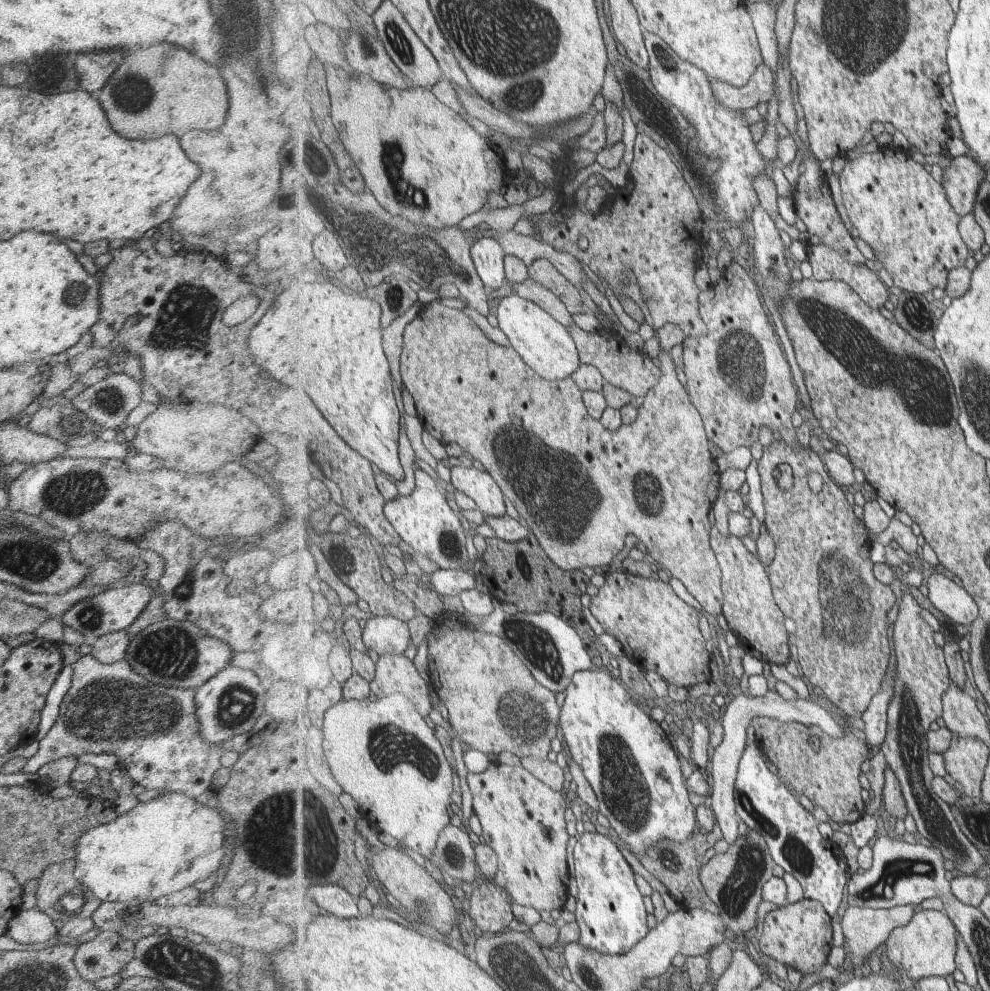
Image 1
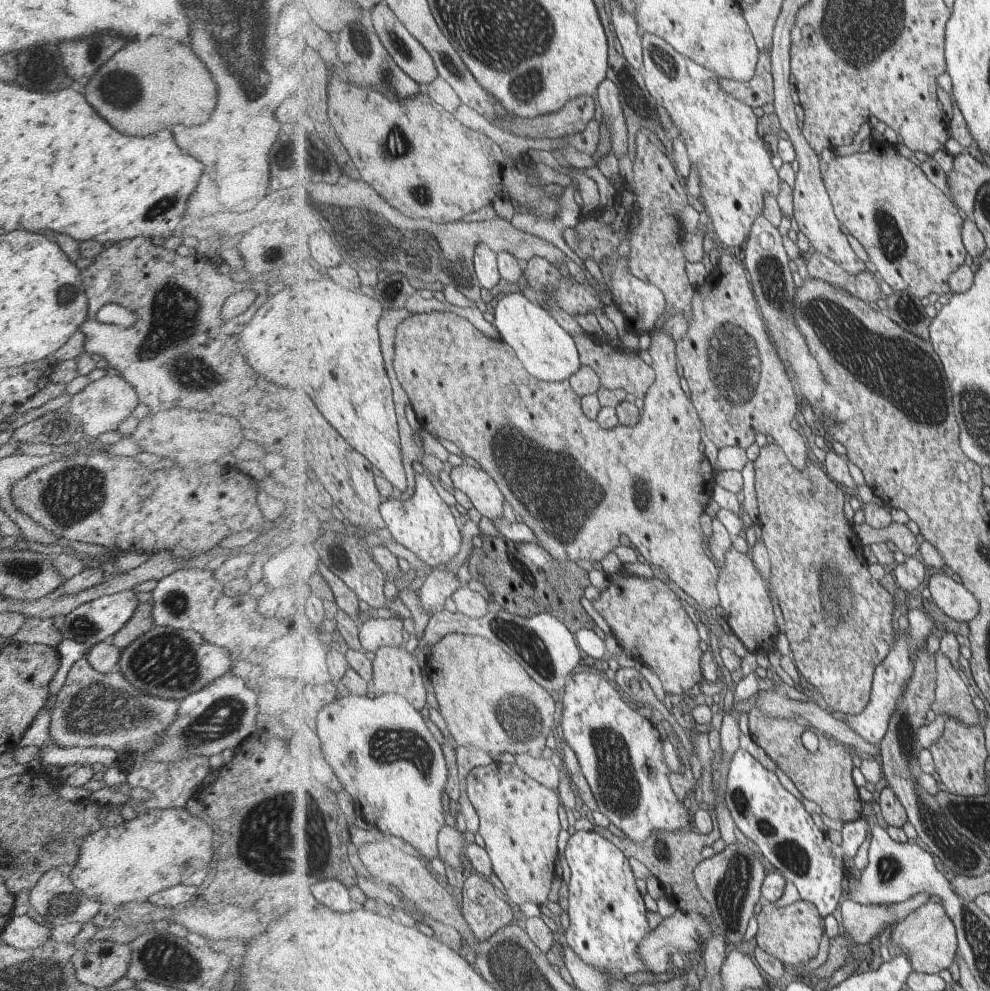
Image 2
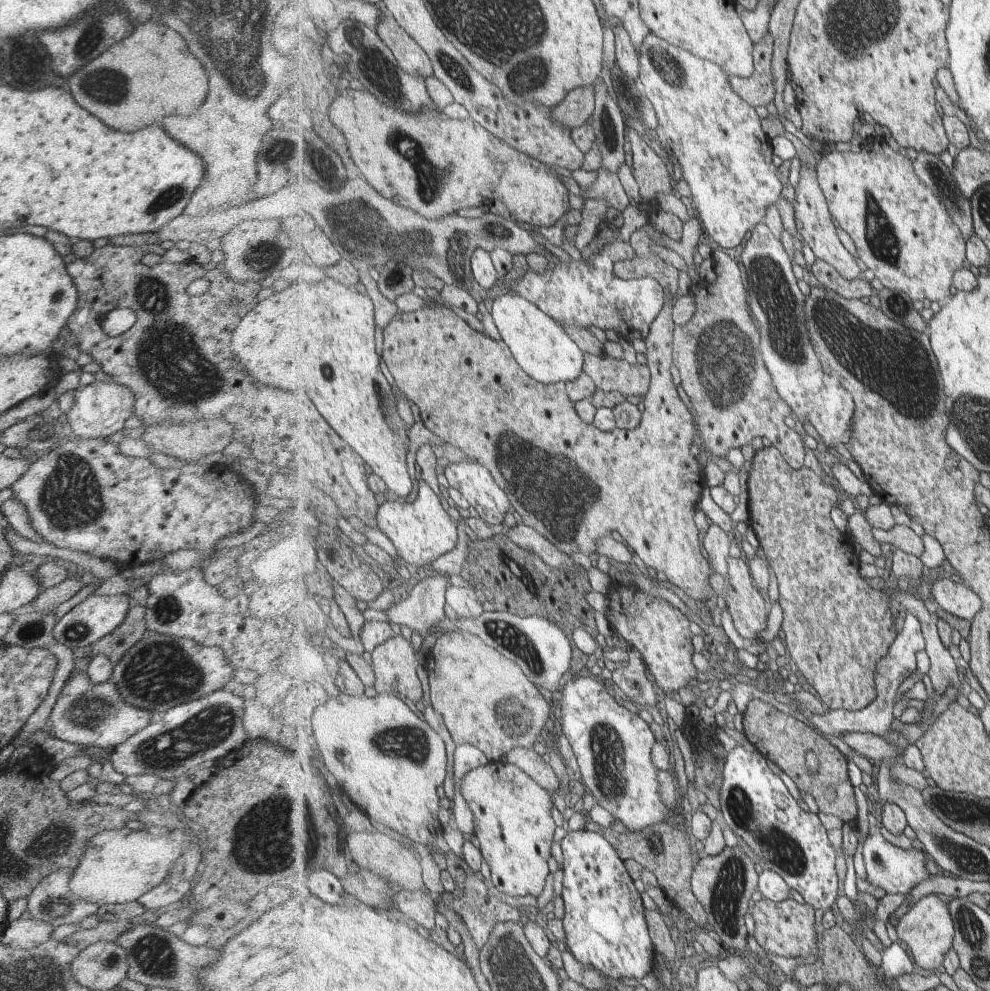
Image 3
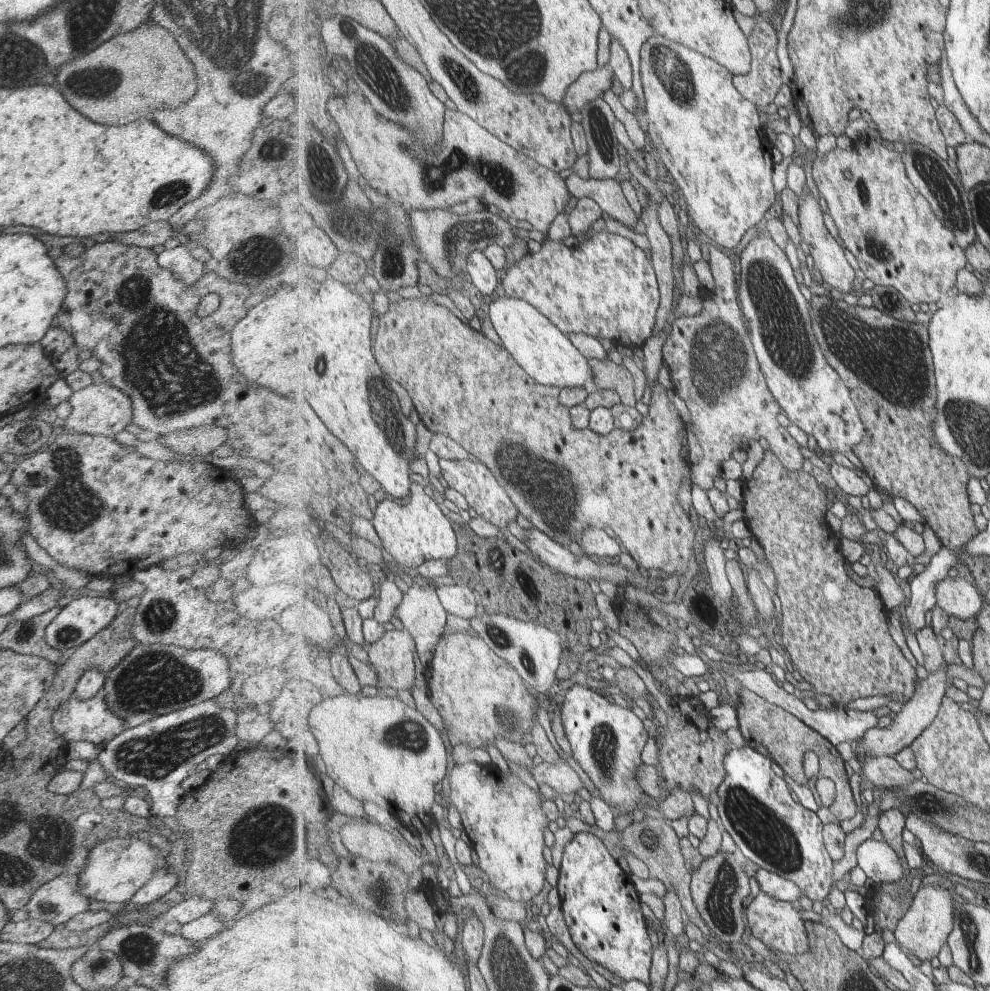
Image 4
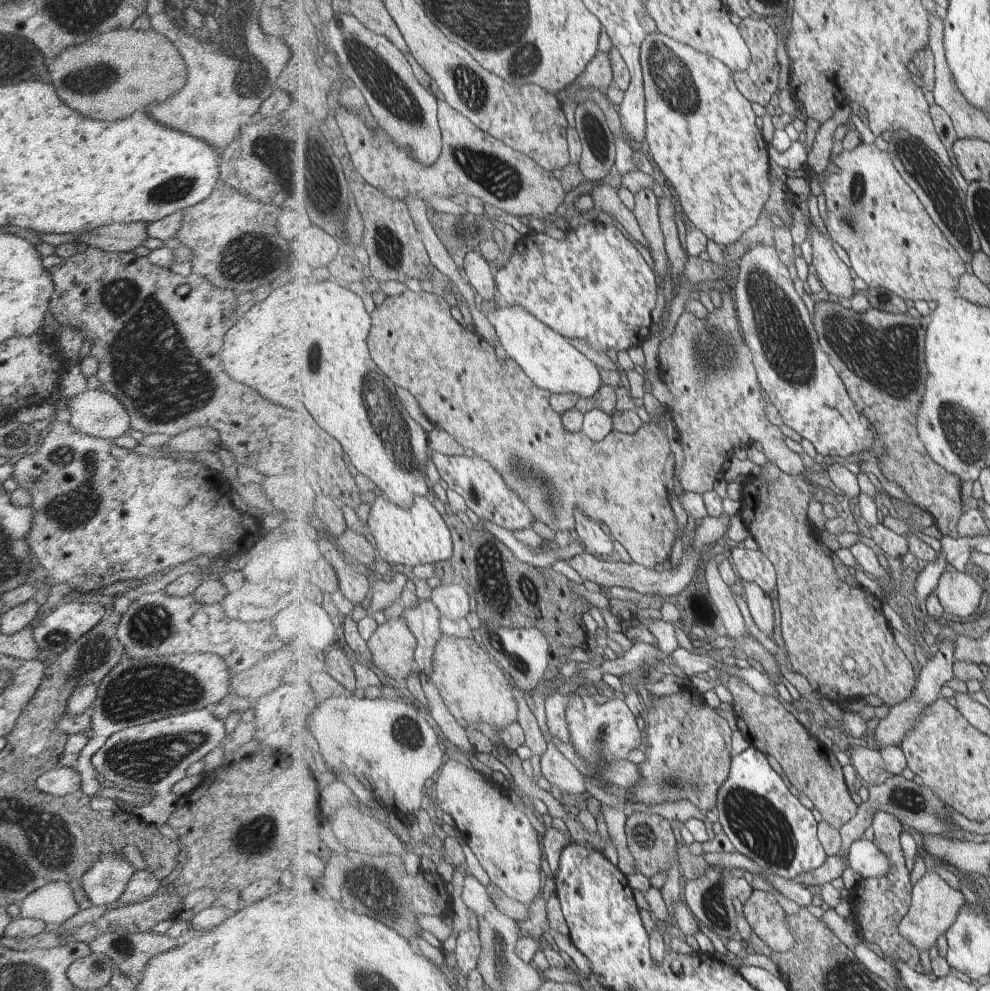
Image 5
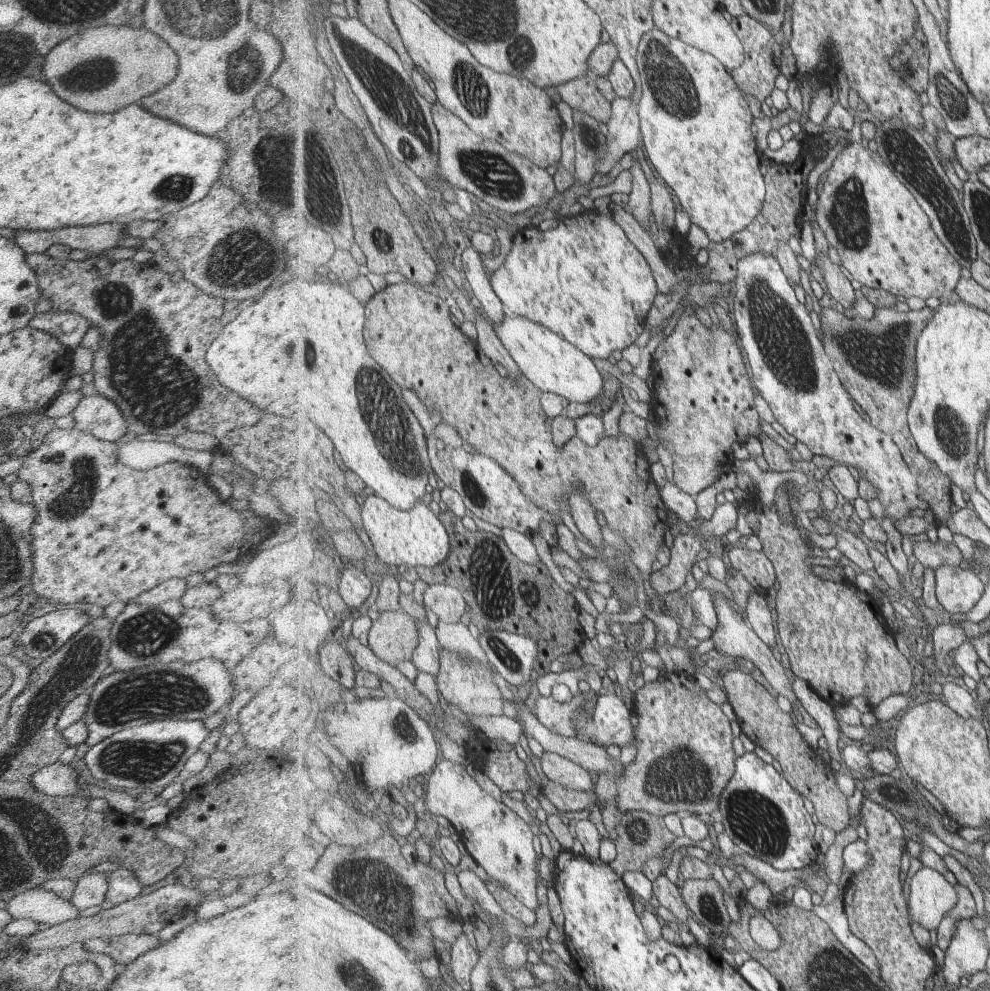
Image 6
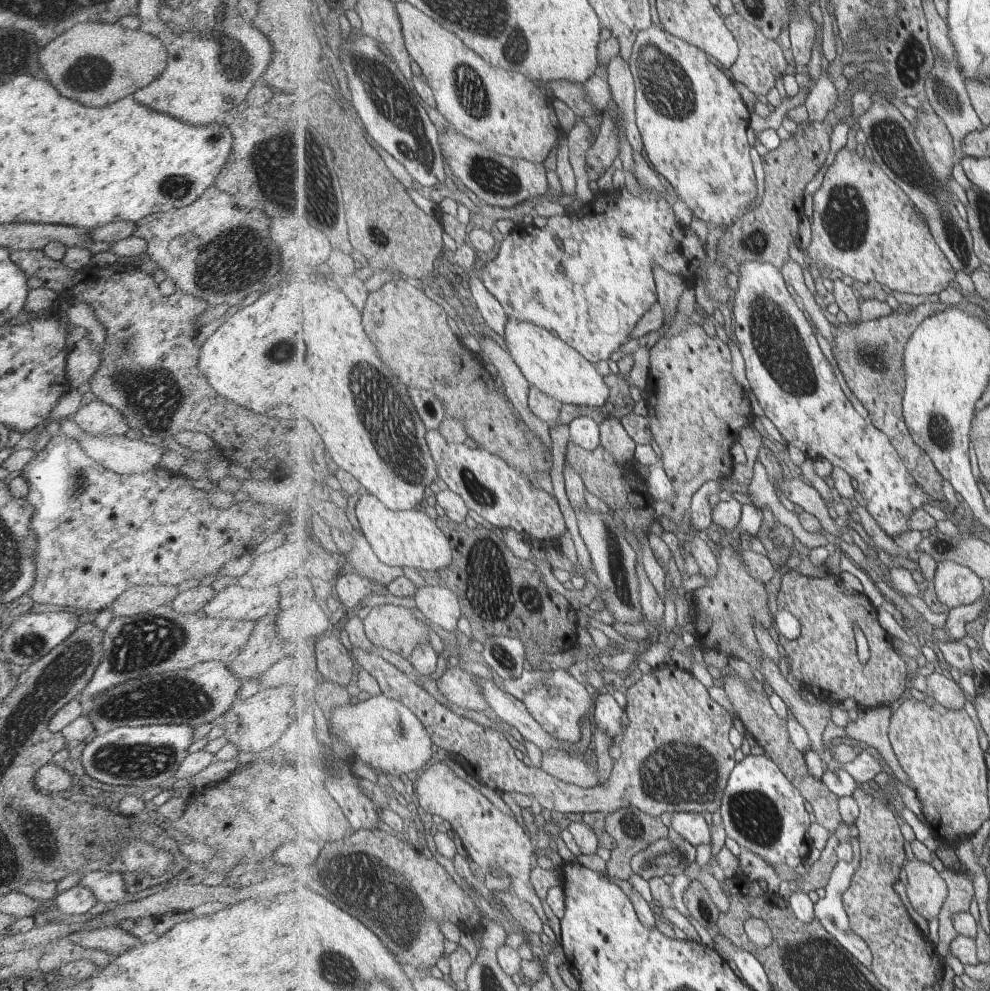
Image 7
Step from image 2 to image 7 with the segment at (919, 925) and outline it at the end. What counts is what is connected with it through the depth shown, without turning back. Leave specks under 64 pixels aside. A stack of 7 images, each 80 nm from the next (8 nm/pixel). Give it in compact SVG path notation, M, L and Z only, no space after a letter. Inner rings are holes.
M915 859L906 863L907 897L912 908L927 921L937 918L948 899L947 881L931 864Z

